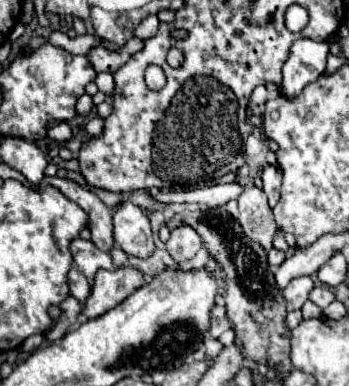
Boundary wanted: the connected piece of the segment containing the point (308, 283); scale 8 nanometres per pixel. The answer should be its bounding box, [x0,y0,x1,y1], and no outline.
[282,276,314,312]

